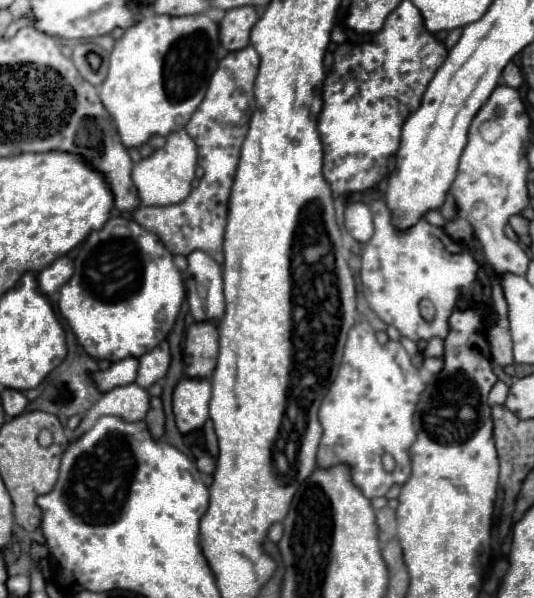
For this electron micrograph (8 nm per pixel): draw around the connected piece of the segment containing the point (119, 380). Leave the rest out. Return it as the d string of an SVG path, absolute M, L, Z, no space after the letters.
M124 358L118 362L112 362L110 368L92 372L92 380L96 380L96 388L100 388L102 394L110 392L116 386L132 384L136 380L136 368L138 368L138 358Z

